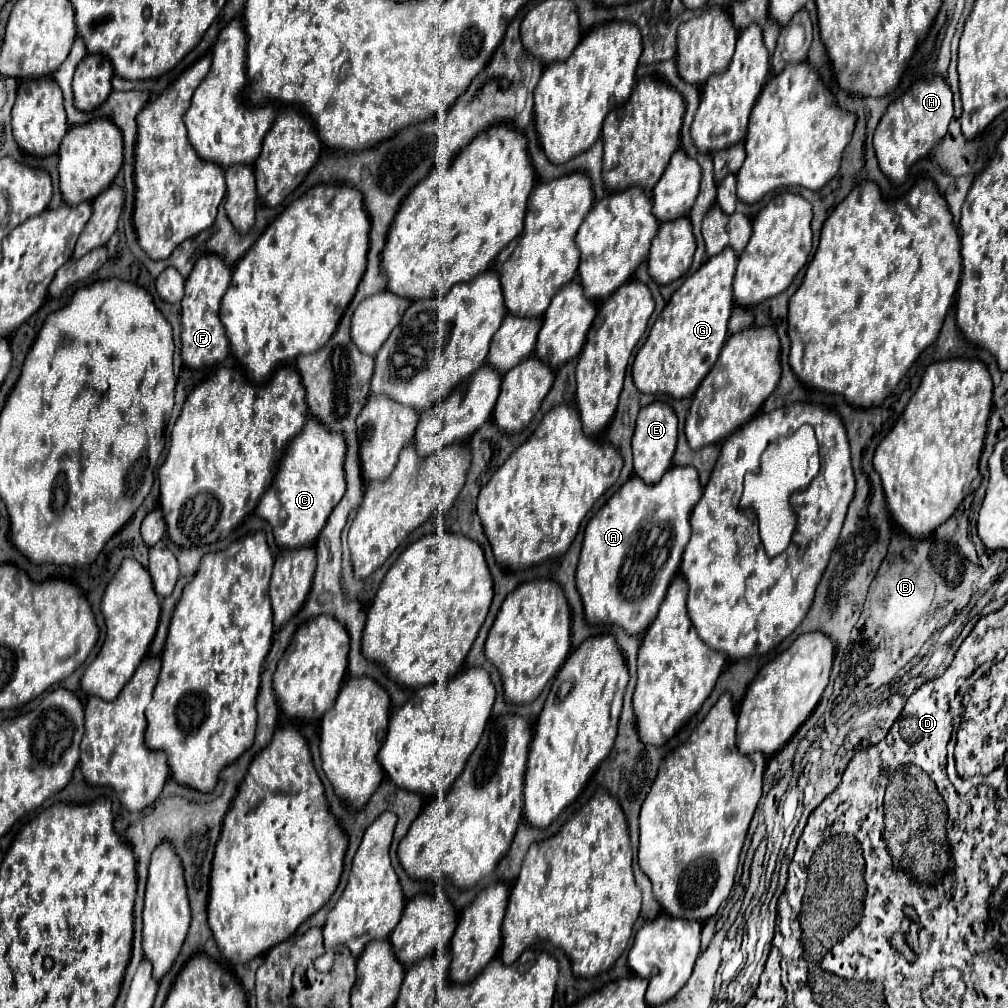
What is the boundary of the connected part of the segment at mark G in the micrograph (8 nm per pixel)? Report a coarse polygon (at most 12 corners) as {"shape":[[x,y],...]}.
{"shape":[[736,253],[678,287],[638,349],[642,393],[692,397],[734,307]]}

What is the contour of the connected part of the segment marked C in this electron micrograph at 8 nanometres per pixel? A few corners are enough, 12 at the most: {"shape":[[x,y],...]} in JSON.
{"shape":[[314,417],[256,515],[280,547],[314,545],[346,491],[344,437]]}

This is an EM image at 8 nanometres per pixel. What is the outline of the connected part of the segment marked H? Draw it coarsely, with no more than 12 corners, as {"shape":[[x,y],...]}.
{"shape":[[918,81],[892,101],[874,133],[880,171],[910,167],[948,133],[952,91]]}

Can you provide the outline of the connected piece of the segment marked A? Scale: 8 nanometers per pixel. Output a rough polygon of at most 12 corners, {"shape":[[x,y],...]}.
{"shape":[[694,467],[630,477],[588,521],[588,625],[650,627],[692,533]]}

